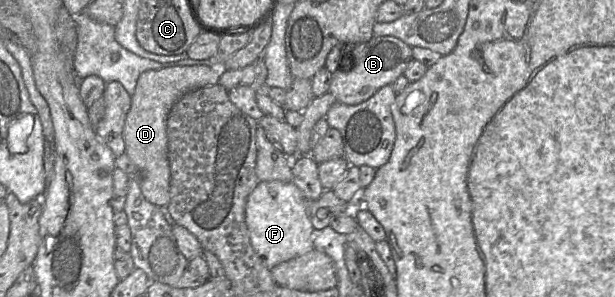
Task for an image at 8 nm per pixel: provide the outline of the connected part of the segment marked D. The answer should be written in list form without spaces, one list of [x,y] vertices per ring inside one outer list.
[[[213,64],[212,67],[175,66],[148,70],[138,77],[135,92],[131,96],[131,106],[125,119],[123,139],[125,154],[141,172],[141,192],[150,203],[166,208],[170,201],[166,122],[171,108],[185,93],[217,84],[225,70],[223,64]]]

